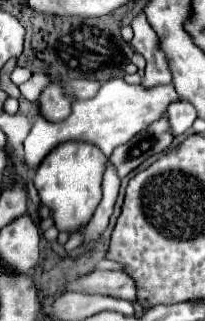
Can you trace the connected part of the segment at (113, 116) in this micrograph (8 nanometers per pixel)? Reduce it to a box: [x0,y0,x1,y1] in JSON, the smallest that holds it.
[25,78,181,170]

